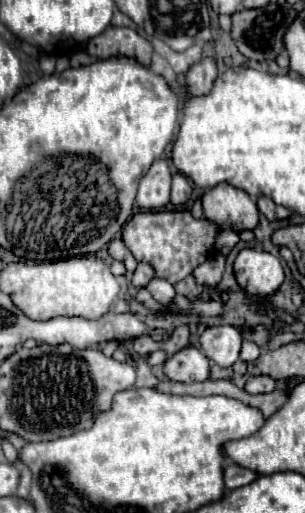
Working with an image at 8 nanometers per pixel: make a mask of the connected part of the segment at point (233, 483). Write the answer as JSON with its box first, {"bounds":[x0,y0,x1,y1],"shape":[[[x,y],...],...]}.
{"bounds":[224,462,258,490],"shape":[[[226,462],[226,468],[224,468],[224,480],[226,480],[226,488],[228,488],[228,490],[246,486],[246,484],[254,482],[256,478],[258,478],[258,474],[256,474],[254,470],[242,468],[242,466],[234,464],[234,462]]]}

